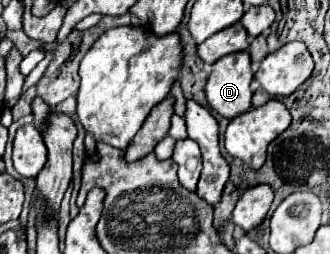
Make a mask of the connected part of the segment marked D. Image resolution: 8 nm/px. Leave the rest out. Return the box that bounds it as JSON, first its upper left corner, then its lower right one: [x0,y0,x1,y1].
[206,52,252,120]

